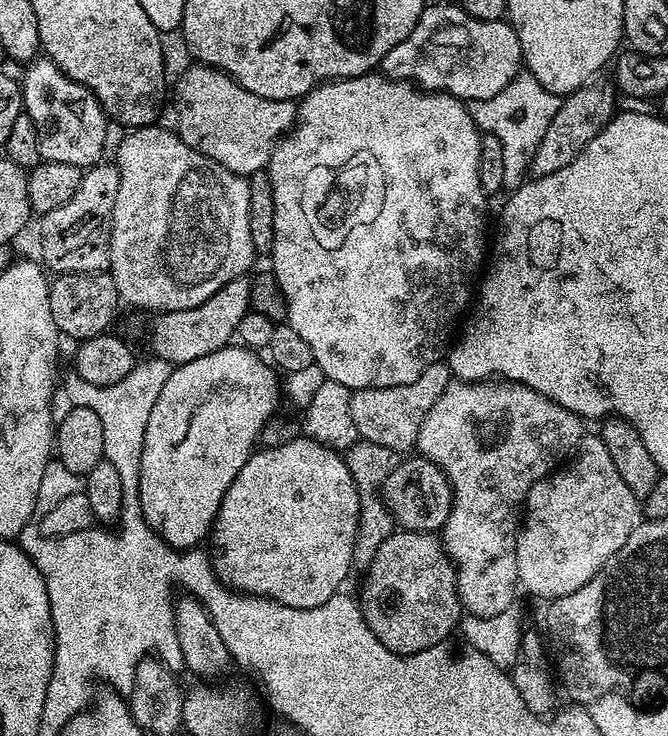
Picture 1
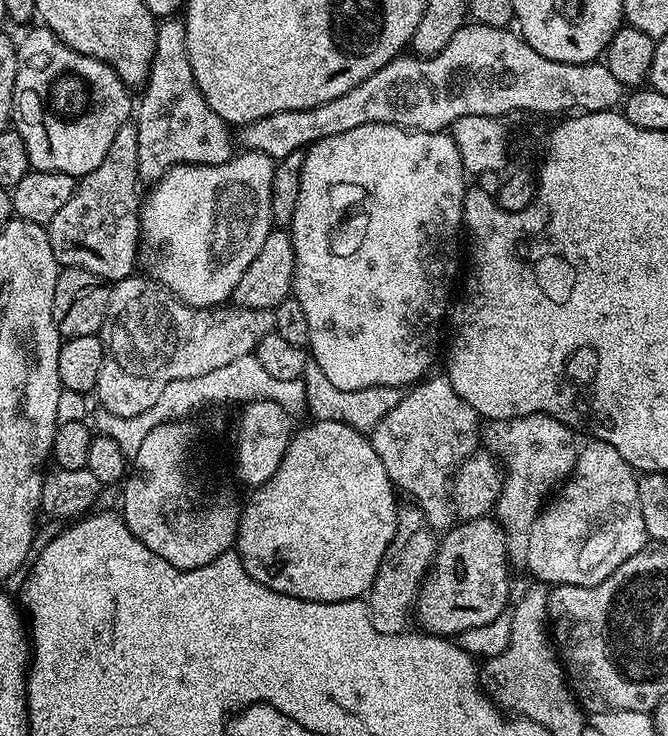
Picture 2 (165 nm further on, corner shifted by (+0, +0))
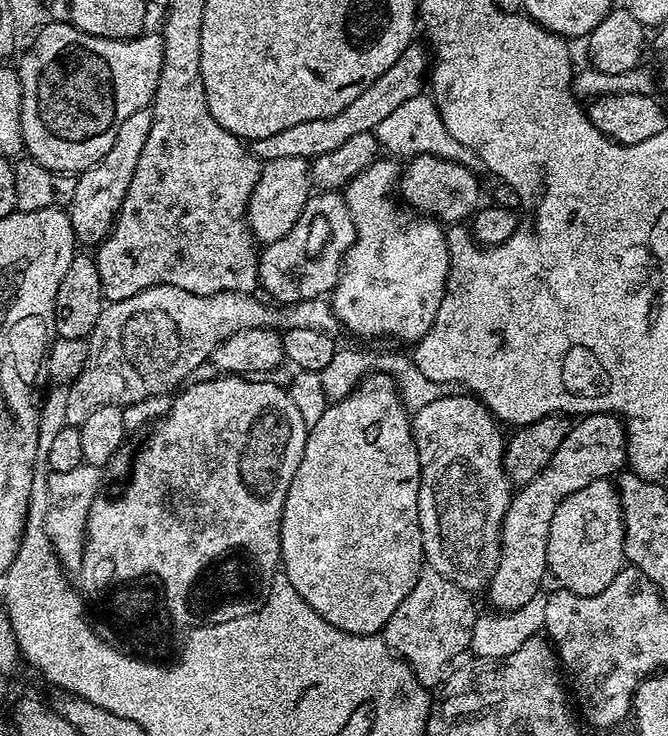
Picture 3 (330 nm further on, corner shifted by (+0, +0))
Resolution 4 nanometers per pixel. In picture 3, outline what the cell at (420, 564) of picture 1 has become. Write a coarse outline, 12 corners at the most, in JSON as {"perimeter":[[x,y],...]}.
{"perimeter":[[579,417],[515,489],[486,589],[497,613],[541,595],[550,522],[570,494],[623,473],[628,431]]}

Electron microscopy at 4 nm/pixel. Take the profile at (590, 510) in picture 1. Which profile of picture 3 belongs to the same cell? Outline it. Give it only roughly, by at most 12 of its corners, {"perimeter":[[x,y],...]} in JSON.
{"perimeter":[[611,479],[554,510],[548,571],[580,596],[619,574],[624,511]]}

